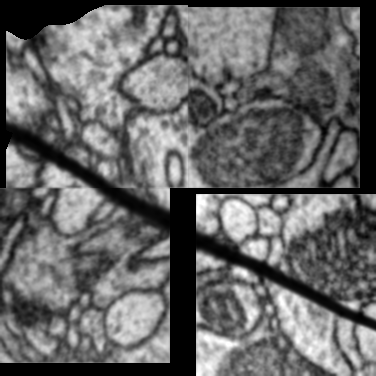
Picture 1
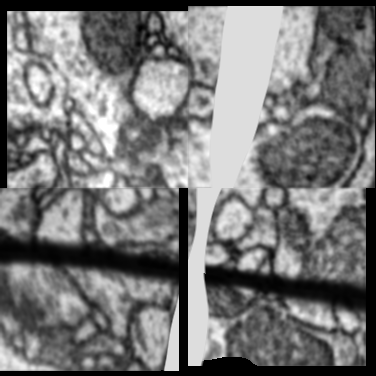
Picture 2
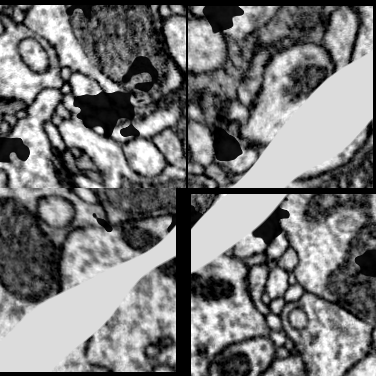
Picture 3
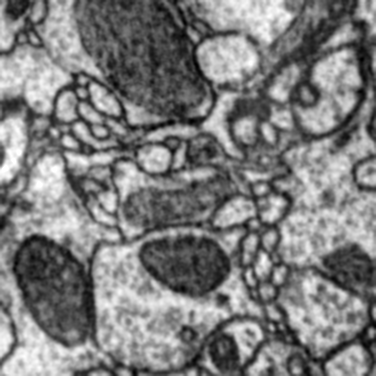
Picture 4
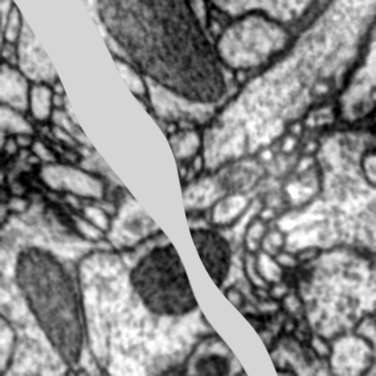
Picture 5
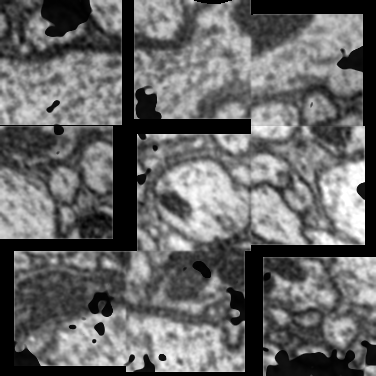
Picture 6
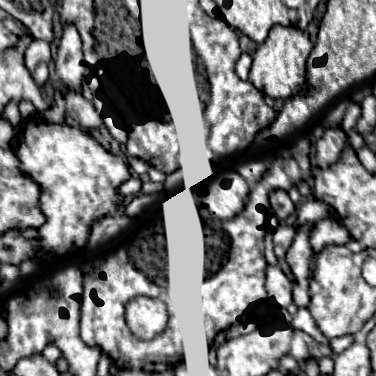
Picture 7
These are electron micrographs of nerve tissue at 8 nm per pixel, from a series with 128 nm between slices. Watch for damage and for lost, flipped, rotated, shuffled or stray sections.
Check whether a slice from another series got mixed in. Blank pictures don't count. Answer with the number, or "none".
6

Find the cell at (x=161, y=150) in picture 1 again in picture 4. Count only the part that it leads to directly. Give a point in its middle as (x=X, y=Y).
(x=339, y=79)

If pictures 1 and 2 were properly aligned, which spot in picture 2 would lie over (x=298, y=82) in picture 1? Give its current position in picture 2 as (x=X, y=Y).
(x=338, y=94)

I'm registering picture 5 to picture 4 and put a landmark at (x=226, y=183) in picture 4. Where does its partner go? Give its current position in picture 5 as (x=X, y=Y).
(x=235, y=174)

